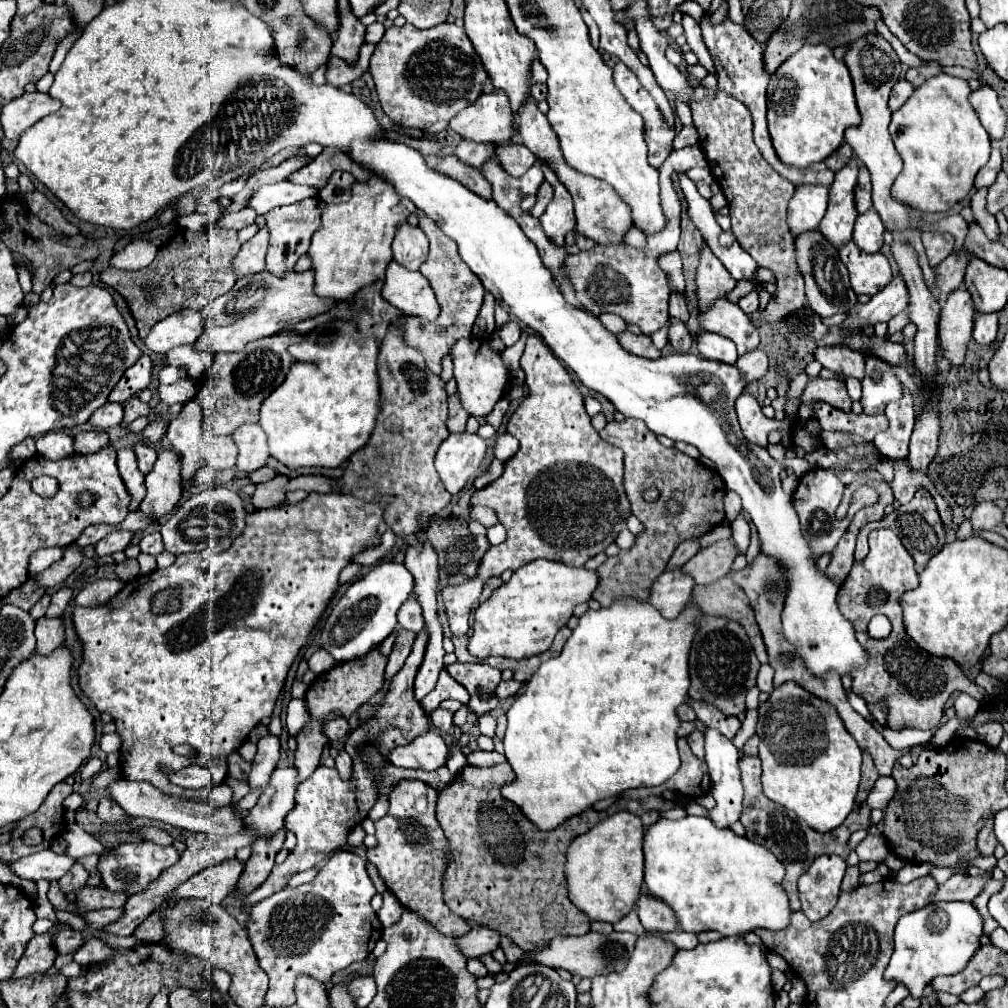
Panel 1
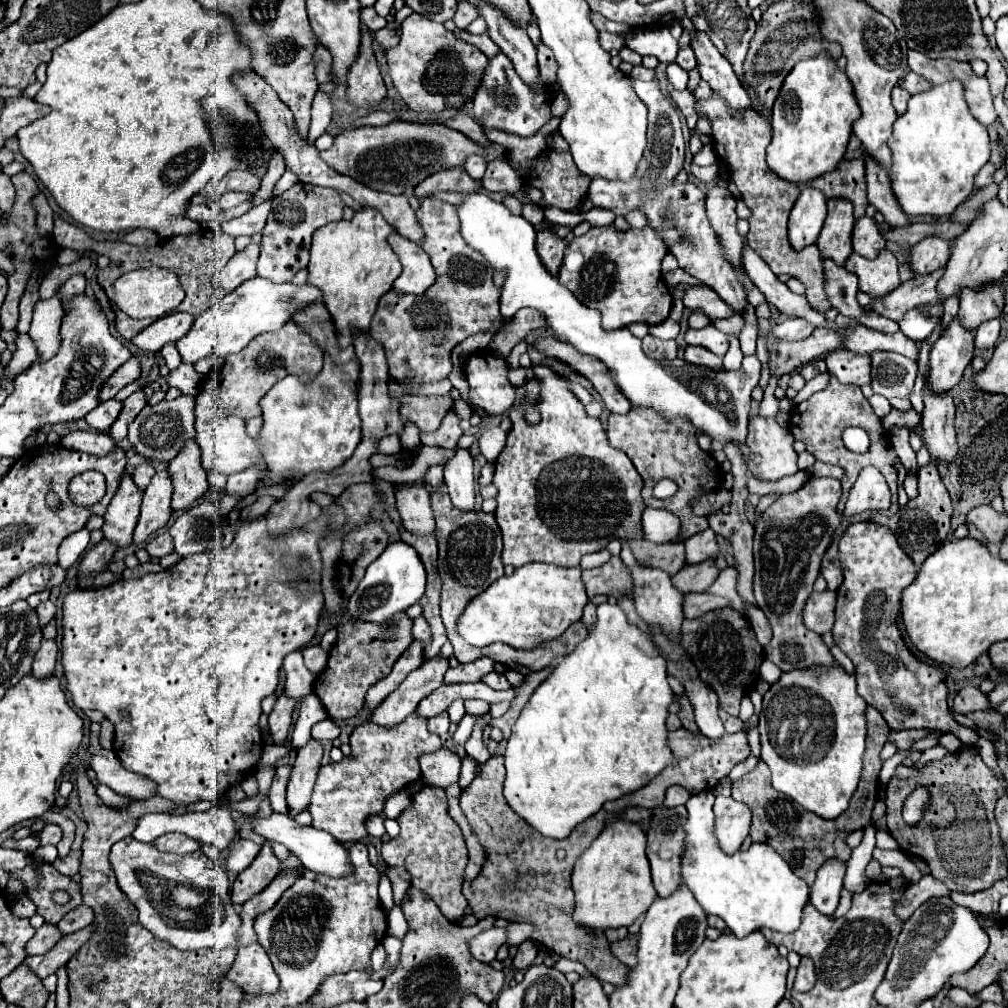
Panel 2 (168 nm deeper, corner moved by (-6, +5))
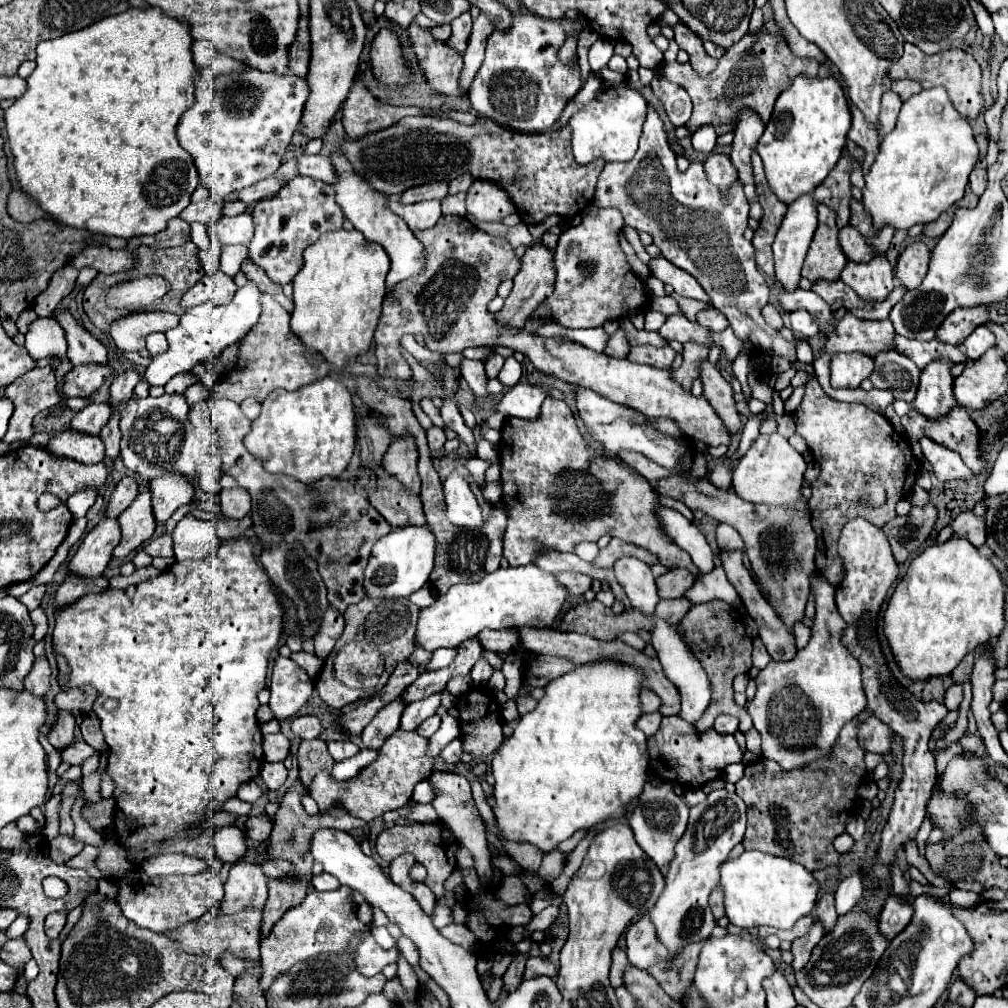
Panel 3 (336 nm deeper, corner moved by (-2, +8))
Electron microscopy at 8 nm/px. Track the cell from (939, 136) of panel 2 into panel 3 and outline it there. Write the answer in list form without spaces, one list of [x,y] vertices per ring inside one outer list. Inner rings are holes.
[[[934,87],[934,89],[928,89],[928,91],[922,91],[918,95],[912,95],[904,105],[902,105],[902,111],[898,115],[898,123],[896,123],[896,129],[884,137],[884,141],[880,143],[880,151],[878,151],[878,159],[874,159],[874,167],[870,167],[868,175],[864,175],[864,189],[862,189],[862,205],[866,207],[866,211],[870,211],[870,217],[874,219],[874,227],[882,229],[886,225],[894,227],[894,229],[910,229],[912,225],[916,223],[930,223],[930,221],[936,221],[940,217],[940,213],[944,213],[948,207],[952,207],[956,201],[960,201],[964,197],[964,189],[968,185],[968,175],[970,171],[974,169],[974,163],[978,161],[978,147],[976,147],[976,141],[974,141],[974,133],[972,133],[972,127],[970,123],[960,117],[960,113],[952,107],[948,95],[946,95],[946,89],[942,87]]]

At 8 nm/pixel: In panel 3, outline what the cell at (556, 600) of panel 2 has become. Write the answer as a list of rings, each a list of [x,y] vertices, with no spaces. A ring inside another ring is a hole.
[[[536,565],[496,569],[474,583],[454,585],[446,595],[420,611],[414,643],[426,651],[440,647],[458,647],[464,639],[478,635],[482,629],[514,629],[514,627],[552,627],[566,603],[568,591],[552,573],[538,569]]]

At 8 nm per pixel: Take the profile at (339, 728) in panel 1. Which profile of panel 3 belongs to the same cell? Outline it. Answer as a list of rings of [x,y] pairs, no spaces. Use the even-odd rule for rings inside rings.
[[[302,715],[292,719],[292,733],[300,739],[316,739],[320,733],[320,719],[314,715]]]

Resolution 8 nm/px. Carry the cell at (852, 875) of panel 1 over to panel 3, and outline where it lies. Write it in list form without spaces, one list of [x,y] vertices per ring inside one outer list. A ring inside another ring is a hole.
[[[816,921],[804,937],[798,937],[798,939],[792,941],[792,953],[794,953],[792,967],[794,967],[794,971],[800,971],[800,969],[808,963],[810,953],[812,953],[812,949],[814,949],[814,945],[822,939],[822,935],[824,935],[822,925]]]

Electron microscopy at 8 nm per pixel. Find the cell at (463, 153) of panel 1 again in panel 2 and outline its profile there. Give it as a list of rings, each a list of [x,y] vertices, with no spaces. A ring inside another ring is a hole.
[[[472,154],[470,158],[466,158],[464,168],[466,168],[466,172],[468,172],[472,178],[480,180],[480,178],[484,176],[484,170],[486,170],[486,160],[484,160],[484,158],[478,158],[478,154]]]

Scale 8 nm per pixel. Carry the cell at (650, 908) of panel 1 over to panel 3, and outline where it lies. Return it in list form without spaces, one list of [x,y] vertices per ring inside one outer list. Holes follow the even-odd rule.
[[[654,775],[646,781],[646,787],[640,795],[640,801],[636,805],[636,809],[632,811],[632,815],[628,817],[628,823],[634,831],[634,837],[638,841],[638,845],[646,851],[646,855],[660,867],[664,869],[664,865],[668,865],[674,857],[674,847],[678,843],[678,839],[682,837],[682,833],[686,831],[686,823],[688,823],[688,805],[684,803],[682,797],[678,797],[674,793],[674,787],[670,781],[666,779],[654,779]]]

